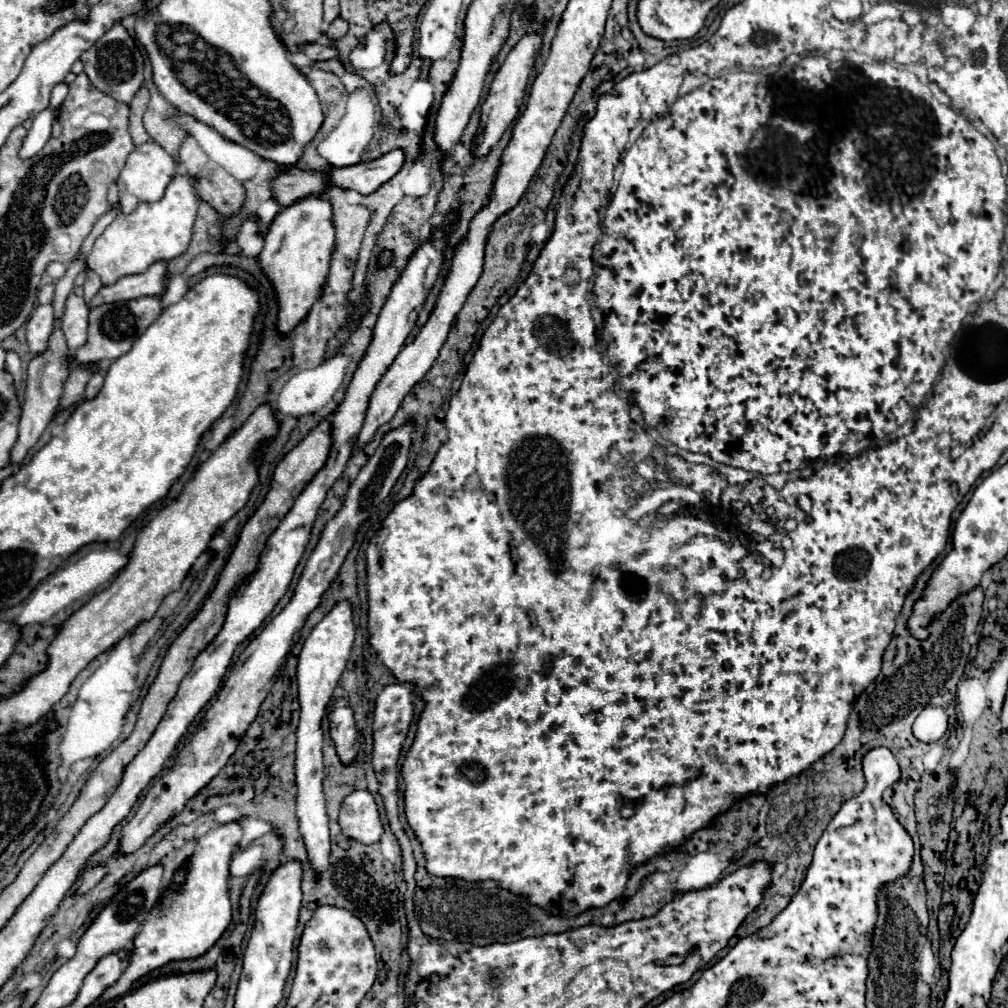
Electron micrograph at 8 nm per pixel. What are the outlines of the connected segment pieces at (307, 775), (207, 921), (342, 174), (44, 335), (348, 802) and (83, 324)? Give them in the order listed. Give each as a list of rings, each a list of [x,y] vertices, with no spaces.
[[[340,601],[334,609],[312,629],[304,647],[298,655],[298,691],[300,691],[300,725],[296,729],[296,787],[298,787],[298,821],[300,835],[304,839],[308,861],[314,873],[320,877],[322,871],[330,867],[330,831],[328,831],[328,815],[326,815],[326,799],[322,791],[322,719],[326,717],[326,709],[330,705],[332,693],[346,669],[350,659],[352,643],[354,643],[354,617],[352,617],[350,601]]]
[[[238,821],[220,825],[218,829],[208,831],[206,835],[196,839],[196,851],[192,853],[192,869],[188,869],[188,885],[184,885],[184,897],[176,897],[168,909],[164,909],[164,917],[152,917],[148,913],[142,929],[134,937],[132,945],[136,945],[136,953],[132,953],[132,961],[116,981],[116,985],[108,987],[102,995],[102,1001],[114,1001],[124,997],[134,987],[142,985],[150,979],[154,971],[172,963],[202,957],[228,929],[232,923],[232,903],[230,903],[230,859],[242,839],[242,827]]]
[[[394,149],[374,161],[358,163],[348,169],[332,169],[330,179],[334,185],[342,189],[354,189],[362,195],[370,195],[380,185],[390,181],[400,171],[402,165],[404,165],[404,151]]]
[[[40,305],[34,309],[28,325],[26,325],[26,337],[28,337],[28,347],[32,355],[40,355],[48,349],[48,339],[54,331],[54,309],[52,305]]]
[[[354,791],[344,799],[340,809],[340,827],[348,837],[366,845],[380,841],[384,825],[380,819],[378,803],[370,791]]]
[[[70,293],[66,299],[66,309],[60,319],[62,333],[66,337],[66,345],[70,351],[76,351],[86,343],[86,331],[88,331],[88,305],[82,297]]]

